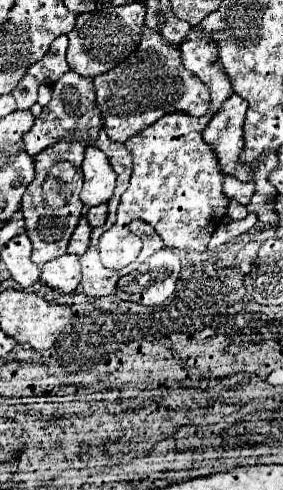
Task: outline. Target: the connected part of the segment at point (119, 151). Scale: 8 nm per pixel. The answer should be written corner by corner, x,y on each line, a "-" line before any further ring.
100,130
100,138
96,142
96,148
100,148
108,156
108,160
118,176
118,182
116,182
118,194
114,194
114,198
110,200
110,210
112,210
112,204
116,204
120,200
120,192
124,192
128,188
128,178
132,172
132,154
126,150
124,144
112,142
104,130

